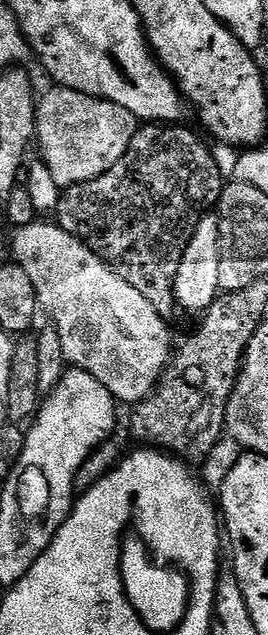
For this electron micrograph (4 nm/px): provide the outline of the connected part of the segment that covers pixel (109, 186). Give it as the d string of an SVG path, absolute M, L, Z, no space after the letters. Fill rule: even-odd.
M146 122L139 127L137 134L132 138L132 142L128 142L128 150L124 154L124 158L120 158L120 162L116 162L116 166L112 166L112 170L108 170L104 174L100 174L94 180L89 180L83 184L73 184L72 187L65 189L58 197L58 210L56 213L56 223L59 228L63 228L68 234L80 241L88 250L92 250L101 260L106 263L116 274L120 274L120 278L124 278L124 282L128 282L132 286L136 286L136 290L140 290L140 294L144 294L144 298L148 298L148 302L152 302L152 306L156 306L156 310L160 315L169 317L170 304L172 308L172 293L174 290L174 279L180 270L180 262L184 250L188 246L188 242L192 238L192 234L196 230L196 226L201 222L202 217L207 215L209 206L217 205L218 199L222 196L224 187L224 179L222 180L222 172L218 169L218 160L212 153L206 149L206 144L194 132L189 132L186 128L178 128L182 126L171 126L166 122Z

